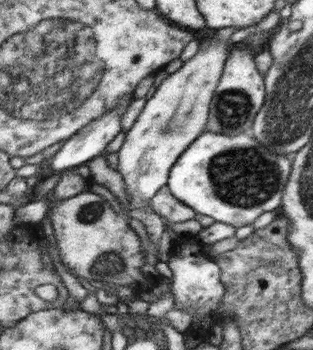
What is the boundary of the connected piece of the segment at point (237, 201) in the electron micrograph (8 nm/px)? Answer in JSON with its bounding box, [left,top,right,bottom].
[167,131,292,228]

